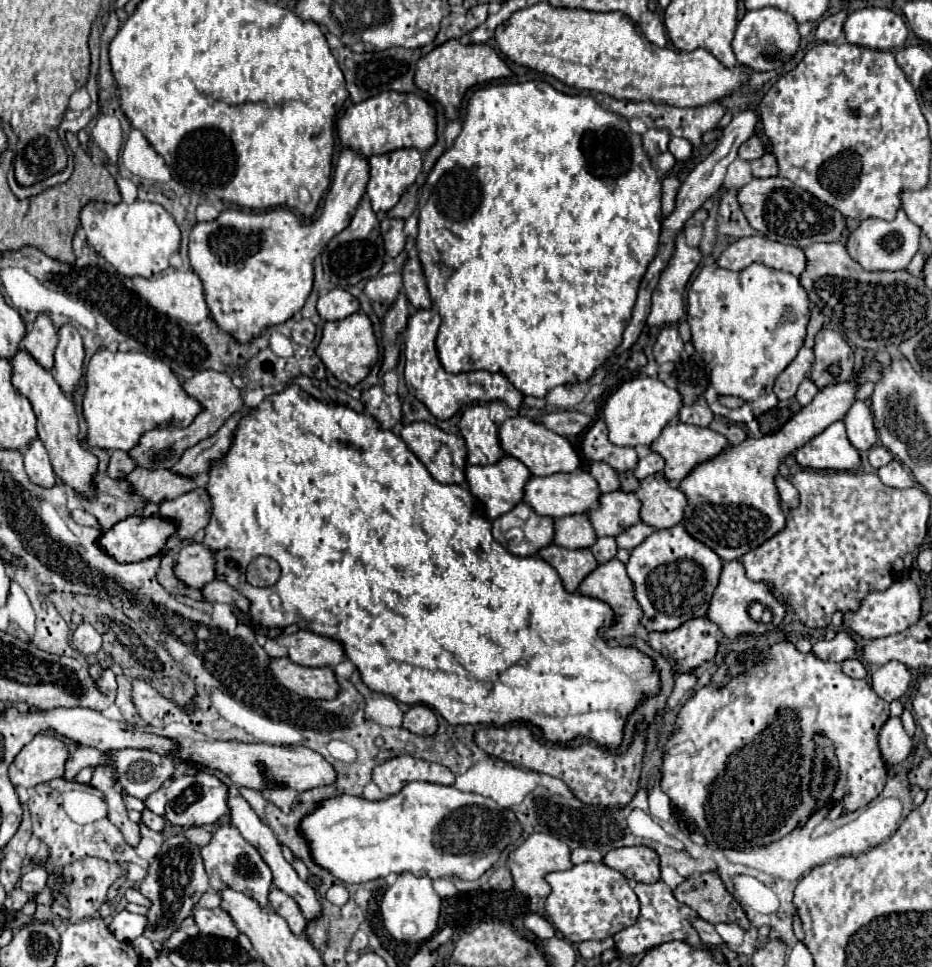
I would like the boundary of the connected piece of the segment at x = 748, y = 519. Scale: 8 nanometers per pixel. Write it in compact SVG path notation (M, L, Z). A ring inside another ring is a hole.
M855 375L849 381L827 385L825 389L819 389L813 401L793 415L781 429L769 435L749 437L741 445L733 445L719 457L695 467L693 473L679 483L679 489L689 499L683 519L687 533L709 545L723 561L733 561L785 529L785 513L775 485L779 465L795 449L825 431L833 421L841 421L855 403L859 387Z

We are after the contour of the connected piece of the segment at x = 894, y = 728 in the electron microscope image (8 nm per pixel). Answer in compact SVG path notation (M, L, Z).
M889 717L879 733L879 749L887 765L897 765L905 761L913 749L911 737L905 733L899 717Z

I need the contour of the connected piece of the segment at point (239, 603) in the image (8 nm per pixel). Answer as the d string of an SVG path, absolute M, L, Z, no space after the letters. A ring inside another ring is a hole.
M217 579L217 581L209 583L209 585L205 585L203 587L203 595L211 603L227 603L227 605L239 607L243 613L249 611L249 599L245 595L241 595L237 589L233 589L223 579Z

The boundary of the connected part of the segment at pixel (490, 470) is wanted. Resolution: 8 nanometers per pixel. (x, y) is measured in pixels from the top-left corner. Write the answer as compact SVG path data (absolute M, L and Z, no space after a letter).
M503 457L501 461L497 461L495 465L469 465L467 467L467 483L471 493L475 495L475 499L479 503L485 505L485 515L493 521L501 515L505 515L507 511L511 511L519 501L523 501L523 493L525 493L525 483L529 481L531 473L529 469L515 457Z

